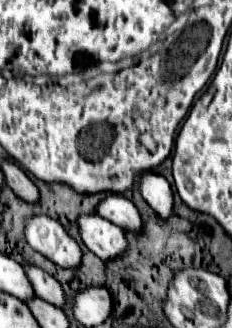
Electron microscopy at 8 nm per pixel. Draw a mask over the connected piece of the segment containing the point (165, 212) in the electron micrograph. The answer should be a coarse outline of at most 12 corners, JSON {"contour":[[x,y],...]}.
{"contour":[[143,174],[139,190],[161,220],[173,214],[163,176]]}

